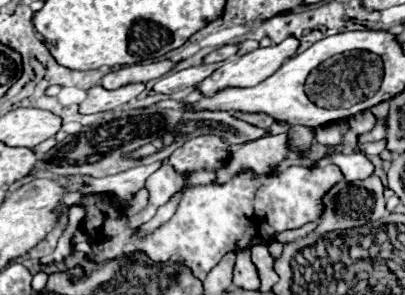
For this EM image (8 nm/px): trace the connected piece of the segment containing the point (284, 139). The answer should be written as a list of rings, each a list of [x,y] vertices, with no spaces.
[[[288,133],[276,137],[260,137],[246,145],[234,149],[230,163],[216,171],[216,183],[226,183],[240,169],[252,169],[256,175],[272,173],[274,167],[284,161],[290,153],[290,137]]]

